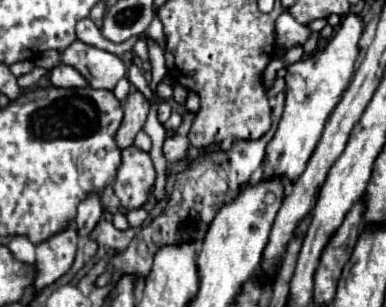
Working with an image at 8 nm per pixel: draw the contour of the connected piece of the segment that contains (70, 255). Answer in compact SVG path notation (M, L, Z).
M67 226L65 230L37 244L37 264L35 264L39 270L39 276L35 280L37 290L49 286L71 268L77 250L77 238L79 238L77 230L73 226Z

